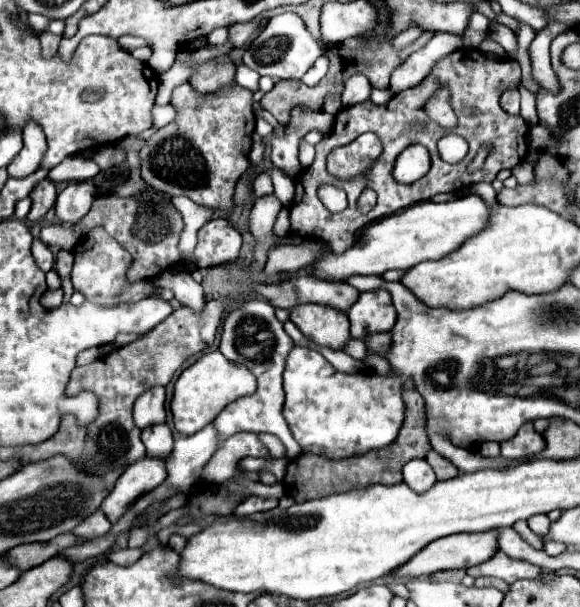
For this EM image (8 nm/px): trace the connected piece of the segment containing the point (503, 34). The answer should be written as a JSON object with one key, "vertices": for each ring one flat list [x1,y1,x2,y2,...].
{"vertices":[[492,21,488,27,487,37,500,44,507,53,516,51,515,33,505,25]]}

